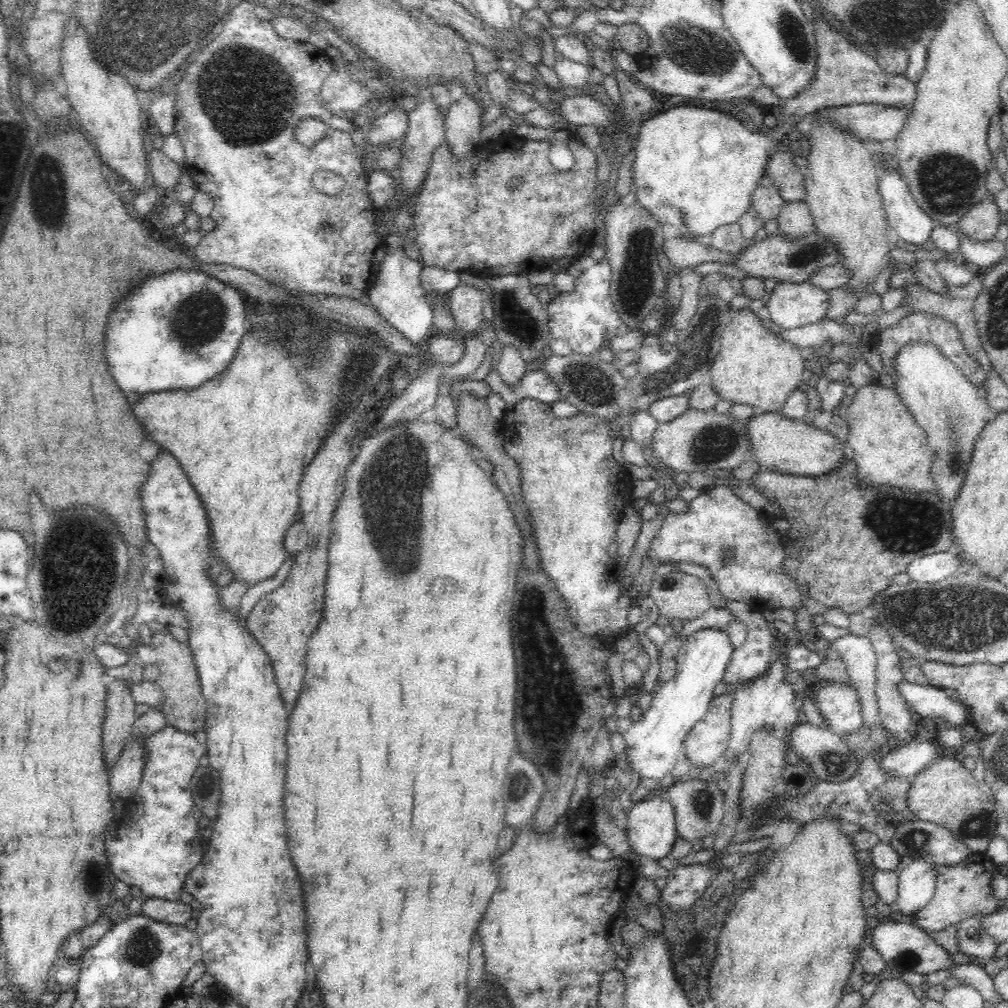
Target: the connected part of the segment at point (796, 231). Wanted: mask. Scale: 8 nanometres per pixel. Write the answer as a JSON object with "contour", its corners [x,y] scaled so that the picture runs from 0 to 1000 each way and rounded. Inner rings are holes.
{"contour":[[[799,198],[778,200],[770,218],[773,234],[781,240],[790,240],[790,237],[800,236],[809,229],[806,213]]]}

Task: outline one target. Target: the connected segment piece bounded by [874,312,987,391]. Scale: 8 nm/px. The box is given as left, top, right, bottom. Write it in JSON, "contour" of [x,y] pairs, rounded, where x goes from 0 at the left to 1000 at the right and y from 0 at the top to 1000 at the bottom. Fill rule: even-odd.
{"contour":[[[911,310],[911,312],[903,312],[899,315],[893,316],[888,322],[879,324],[874,332],[867,338],[868,345],[872,348],[874,368],[877,371],[887,370],[887,355],[889,355],[889,349],[893,347],[893,343],[901,341],[901,339],[924,339],[931,344],[931,347],[937,353],[940,354],[942,359],[945,359],[954,368],[954,371],[958,373],[959,377],[964,379],[966,384],[974,388],[977,386],[976,381],[979,378],[979,370],[974,366],[974,362],[964,355],[956,342],[954,342],[954,336],[948,328],[948,324],[944,322],[940,317],[928,313],[927,312],[921,312],[917,310]]]}

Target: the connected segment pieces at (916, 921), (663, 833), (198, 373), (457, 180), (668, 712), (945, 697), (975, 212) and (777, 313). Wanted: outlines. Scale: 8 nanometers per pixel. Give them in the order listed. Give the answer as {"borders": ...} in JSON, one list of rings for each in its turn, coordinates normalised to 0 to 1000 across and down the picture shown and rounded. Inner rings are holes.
{"borders":[[[[963,846],[950,859],[928,857],[929,879],[923,895],[905,911],[905,917],[925,927],[939,919],[950,918],[959,911],[970,911],[990,904],[994,899],[985,886],[983,873],[991,866],[989,859],[977,846]]],[[[659,787],[647,788],[639,792],[632,798],[628,798],[622,807],[622,830],[626,841],[626,851],[628,853],[634,850],[642,850],[643,852],[650,852],[653,854],[655,851],[660,851],[667,844],[667,840],[672,832],[671,827],[671,814],[669,808],[669,801],[667,797],[660,791]]],[[[194,268],[149,274],[109,312],[104,350],[111,373],[126,392],[192,387],[226,367],[246,329],[242,291]]],[[[500,133],[491,141],[478,142],[468,153],[454,158],[446,154],[446,148],[440,141],[427,153],[419,183],[413,187],[413,190],[409,190],[407,196],[400,192],[398,183],[391,182],[391,178],[384,173],[367,173],[364,188],[375,207],[389,200],[405,203],[405,209],[409,211],[409,224],[415,230],[412,240],[418,255],[415,260],[419,264],[433,264],[452,270],[461,267],[482,270],[486,266],[490,272],[525,272],[538,268],[544,256],[560,258],[589,242],[591,154],[582,146],[580,139],[570,136],[564,141],[569,158],[567,167],[552,169],[545,159],[547,145],[545,139],[528,140]],[[512,175],[518,177],[518,182],[515,187],[506,189],[504,181]]],[[[698,624],[688,627],[674,643],[670,653],[672,666],[665,675],[650,684],[649,690],[633,715],[617,724],[622,760],[632,767],[634,775],[656,775],[669,762],[681,730],[698,713],[708,688],[708,683],[716,677],[725,649],[728,647],[720,626]]],[[[895,675],[891,677],[891,686],[910,711],[937,713],[937,718],[945,720],[957,720],[962,716],[960,701],[937,684]]],[[[981,193],[964,204],[948,221],[948,226],[965,240],[982,240],[988,234],[990,223],[993,221],[990,210],[984,193]]],[[[774,280],[760,292],[762,317],[776,326],[794,325],[818,315],[821,291],[802,280]]]]}

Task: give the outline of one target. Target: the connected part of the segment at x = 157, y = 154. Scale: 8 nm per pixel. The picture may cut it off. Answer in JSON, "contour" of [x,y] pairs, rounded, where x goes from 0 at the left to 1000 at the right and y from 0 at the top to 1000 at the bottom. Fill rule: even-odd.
{"contour":[[[155,148],[146,154],[146,160],[148,161],[150,182],[160,185],[163,189],[168,188],[171,196],[173,188],[180,178],[181,165],[169,158],[160,149],[157,150]]]}

